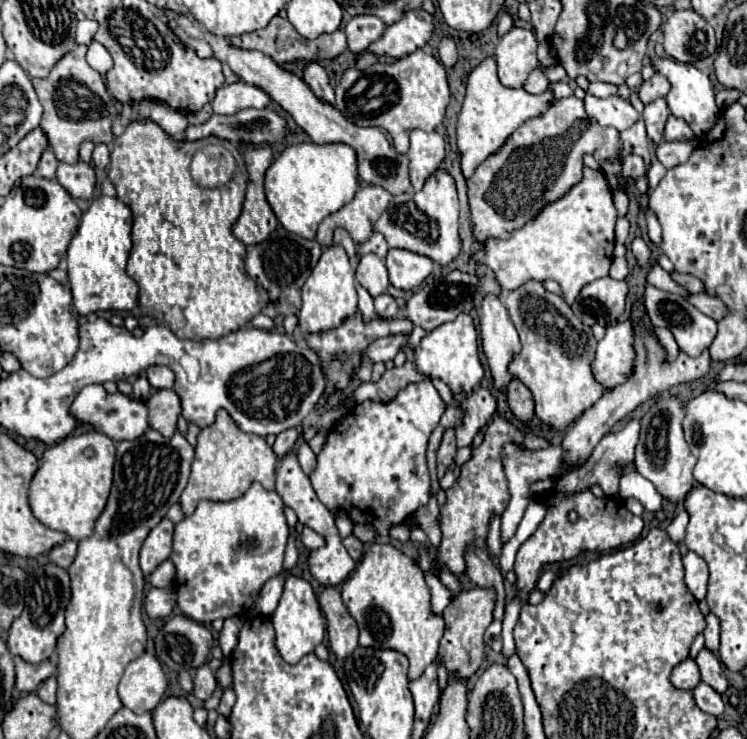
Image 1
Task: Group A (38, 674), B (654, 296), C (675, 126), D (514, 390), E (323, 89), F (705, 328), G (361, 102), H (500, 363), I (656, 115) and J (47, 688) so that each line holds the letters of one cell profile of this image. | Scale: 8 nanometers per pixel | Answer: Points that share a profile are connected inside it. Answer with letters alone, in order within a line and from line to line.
A
B F
C
D
E
G
H
I
J

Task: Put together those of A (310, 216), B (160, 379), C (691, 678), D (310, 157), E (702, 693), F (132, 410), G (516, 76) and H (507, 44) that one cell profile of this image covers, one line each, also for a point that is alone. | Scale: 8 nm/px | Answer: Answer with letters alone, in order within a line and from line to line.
A D
B
C
E
F
G H

